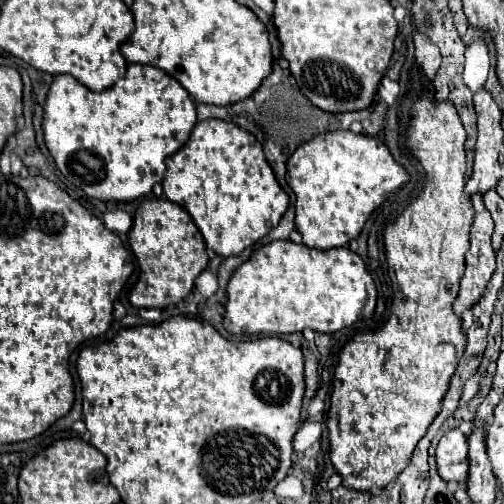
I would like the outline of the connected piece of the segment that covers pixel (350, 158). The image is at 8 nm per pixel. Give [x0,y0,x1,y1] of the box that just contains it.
[287,130,409,250]

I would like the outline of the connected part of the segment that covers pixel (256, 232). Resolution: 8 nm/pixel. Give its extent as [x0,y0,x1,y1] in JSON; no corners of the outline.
[161,120,289,258]

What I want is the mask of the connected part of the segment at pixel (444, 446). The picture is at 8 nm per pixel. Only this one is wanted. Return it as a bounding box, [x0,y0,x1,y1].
[437,428,469,484]

